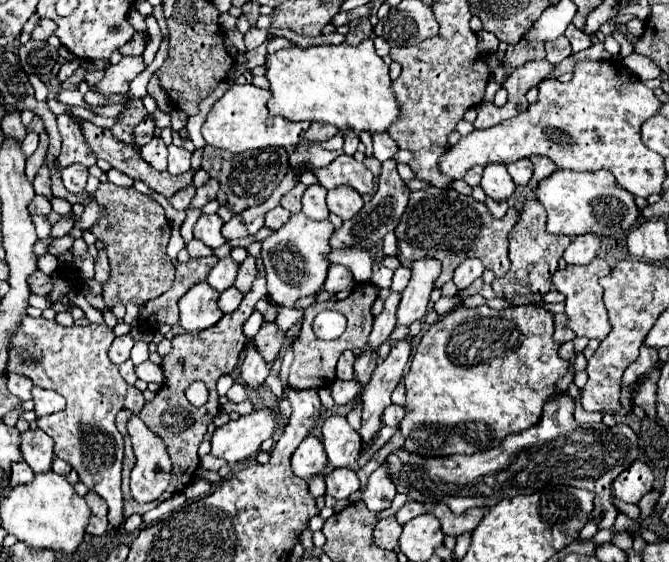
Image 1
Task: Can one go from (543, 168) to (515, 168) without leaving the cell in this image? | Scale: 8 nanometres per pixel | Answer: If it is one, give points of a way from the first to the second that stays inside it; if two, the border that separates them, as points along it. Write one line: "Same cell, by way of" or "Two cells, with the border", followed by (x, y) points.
Two cells, with the border (530, 158), (531, 163), (533, 164), (533, 174), (530, 183)

